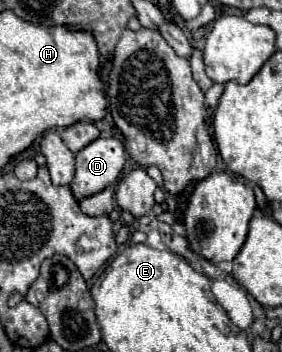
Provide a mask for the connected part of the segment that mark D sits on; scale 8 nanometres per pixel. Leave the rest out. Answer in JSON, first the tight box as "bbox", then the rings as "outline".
{"bbox":[69,137,125,199],"outline":[[[99,137],[75,157],[77,171],[69,185],[75,199],[93,195],[113,185],[125,165],[125,147],[115,137]]]}

